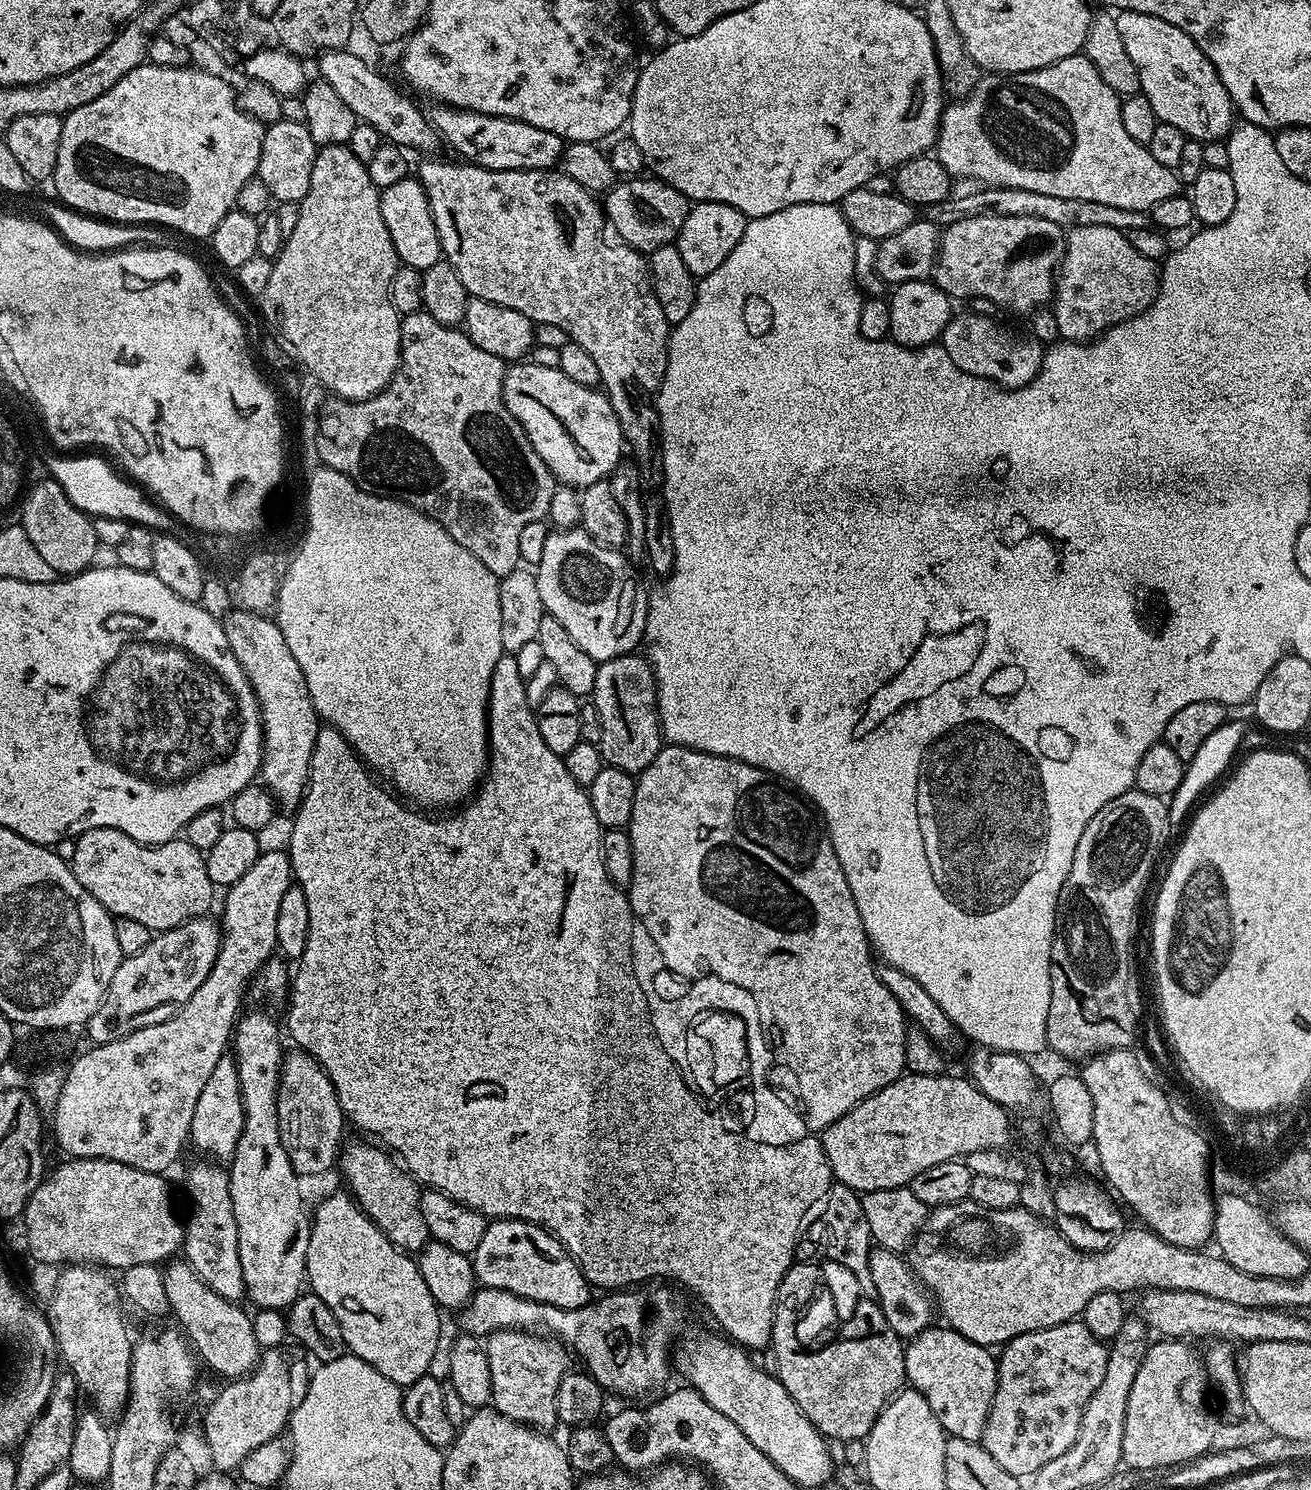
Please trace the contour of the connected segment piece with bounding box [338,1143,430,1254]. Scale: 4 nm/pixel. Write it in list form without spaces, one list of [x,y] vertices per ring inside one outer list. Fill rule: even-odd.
[[[372,1144],[347,1145],[338,1157],[338,1172],[340,1168],[360,1209],[390,1238],[392,1245],[409,1254],[419,1253],[430,1242],[420,1209],[421,1185],[383,1147]]]

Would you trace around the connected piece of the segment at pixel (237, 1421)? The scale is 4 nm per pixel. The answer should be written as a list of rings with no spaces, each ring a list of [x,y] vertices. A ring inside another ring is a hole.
[[[288,1346],[265,1349],[252,1372],[225,1383],[228,1385],[209,1406],[204,1420],[204,1436],[212,1466],[217,1471],[235,1471],[254,1449],[277,1439],[282,1434],[280,1432],[287,1429],[293,1410],[301,1404],[307,1390],[304,1362],[301,1353],[294,1350]]]

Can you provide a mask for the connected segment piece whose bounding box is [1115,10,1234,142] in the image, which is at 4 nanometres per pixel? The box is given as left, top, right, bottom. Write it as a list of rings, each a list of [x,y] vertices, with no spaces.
[[[1120,10],[1115,18],[1122,46],[1126,46],[1126,54],[1138,70],[1140,92],[1150,98],[1157,121],[1178,126],[1189,140],[1223,141],[1234,127],[1234,105],[1222,78],[1194,38],[1178,26],[1170,26],[1166,18],[1154,18],[1154,14]]]

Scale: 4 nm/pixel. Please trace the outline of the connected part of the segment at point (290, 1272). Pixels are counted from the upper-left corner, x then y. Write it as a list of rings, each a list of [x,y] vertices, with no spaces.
[[[247,1012],[237,1019],[234,1029],[234,1059],[244,1095],[244,1129],[230,1161],[230,1198],[234,1202],[234,1222],[238,1222],[238,1258],[242,1258],[242,1278],[247,1299],[252,1299],[257,1309],[284,1310],[302,1295],[306,1284],[306,1246],[310,1246],[312,1225],[309,1213],[304,1213],[301,1177],[290,1166],[290,1158],[286,1158],[278,1126],[276,1091],[280,1085],[282,1051],[279,1032],[282,1032],[282,1028],[276,1025],[275,1018],[268,1012]]]

